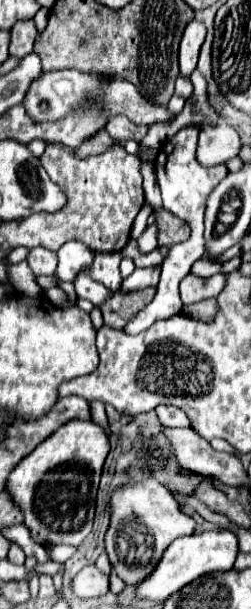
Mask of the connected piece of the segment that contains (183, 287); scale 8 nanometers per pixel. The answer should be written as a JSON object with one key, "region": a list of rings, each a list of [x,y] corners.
{"region":[[[189,273],[181,285],[179,285],[179,293],[181,293],[181,301],[183,305],[189,305],[189,303],[195,303],[195,301],[201,301],[201,299],[207,299],[207,297],[213,297],[217,295],[217,285],[223,281],[225,283],[225,277],[229,273],[217,273],[209,279],[201,279],[193,273]]]}

